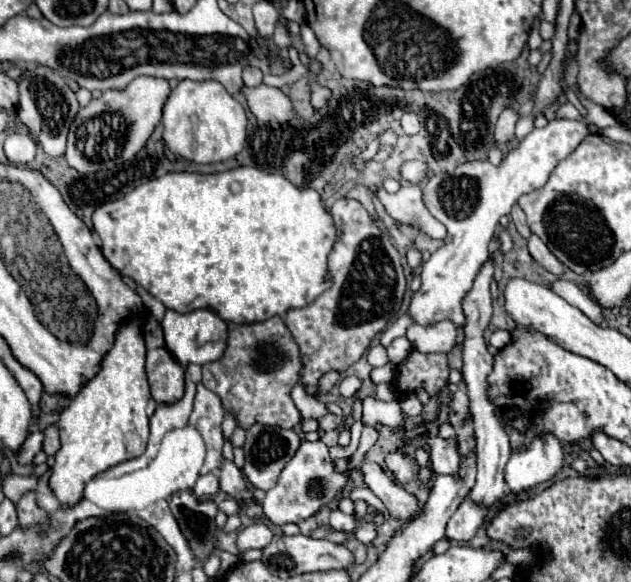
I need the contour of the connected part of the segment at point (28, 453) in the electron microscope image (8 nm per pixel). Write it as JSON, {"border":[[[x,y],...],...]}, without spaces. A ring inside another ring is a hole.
{"border":[[[41,431],[27,435],[25,443],[23,443],[23,445],[19,447],[19,451],[17,451],[17,463],[19,463],[19,465],[29,465],[29,463],[33,463],[33,457],[41,451],[41,441],[43,441],[43,433],[41,433]]]}

